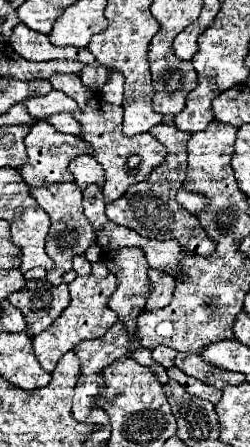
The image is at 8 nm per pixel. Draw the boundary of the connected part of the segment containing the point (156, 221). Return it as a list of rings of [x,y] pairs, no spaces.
[[[160,123],[150,133],[154,137],[158,137],[158,141],[164,147],[168,147],[166,163],[156,167],[146,181],[130,187],[130,191],[126,191],[126,195],[122,199],[118,199],[118,203],[106,205],[108,219],[114,221],[116,225],[122,225],[122,227],[136,231],[142,237],[150,237],[150,239],[158,239],[158,241],[176,239],[178,245],[190,253],[212,255],[214,253],[214,241],[200,227],[198,219],[192,213],[188,213],[186,209],[182,209],[174,199],[176,191],[180,189],[180,185],[184,183],[184,177],[186,177],[186,157],[188,157],[186,143],[188,143],[192,133],[184,133],[178,127],[166,125],[166,123]]]

